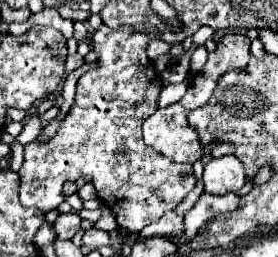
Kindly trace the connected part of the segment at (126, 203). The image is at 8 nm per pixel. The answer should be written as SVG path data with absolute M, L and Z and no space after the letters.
M101 26L93 34L93 50L97 50L97 66L85 72L79 78L75 102L69 114L63 118L59 130L49 142L31 142L25 146L25 162L19 170L21 186L19 200L27 208L39 208L41 212L57 210L63 202L63 186L67 180L77 180L81 176L93 176L93 184L101 202L115 214L117 224L139 232L147 224L157 222L167 210L177 208L183 198L195 188L195 174L191 164L177 164L167 158L161 158L155 150L149 150L141 138L143 120L157 110L159 90L163 86L159 72L153 62L147 58L147 44L157 40L161 32L155 26L149 26L145 32L137 32L133 26L119 26L117 30L109 26Z

